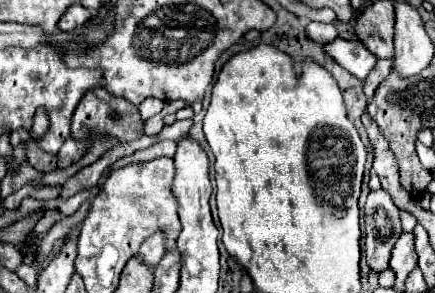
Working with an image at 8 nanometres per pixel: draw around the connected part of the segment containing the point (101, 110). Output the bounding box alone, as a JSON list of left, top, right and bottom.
[71,86,143,142]

